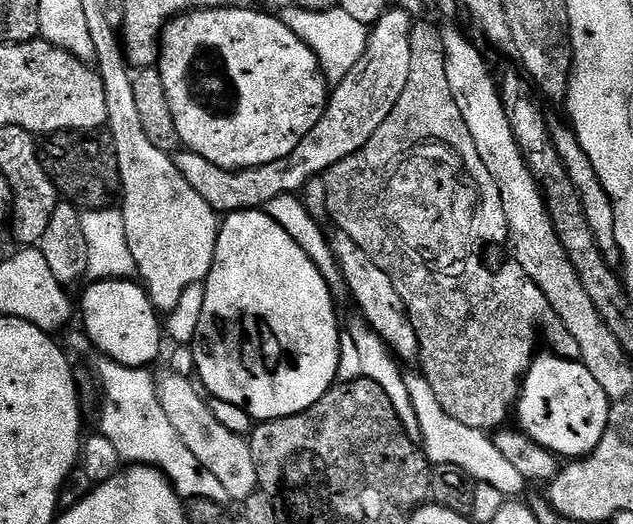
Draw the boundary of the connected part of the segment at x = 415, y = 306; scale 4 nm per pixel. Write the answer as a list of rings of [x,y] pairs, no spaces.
[[[417,20],[411,31],[411,59],[410,59],[410,79],[406,83],[406,91],[398,99],[394,109],[386,117],[386,123],[370,135],[370,139],[354,155],[334,163],[328,172],[323,174],[324,190],[326,199],[324,205],[327,209],[327,216],[332,217],[336,224],[335,228],[341,233],[350,235],[386,275],[390,275],[390,283],[398,287],[398,295],[402,295],[402,303],[406,303],[410,319],[414,323],[414,331],[418,335],[420,344],[419,364],[424,364],[422,376],[430,383],[434,393],[438,397],[439,403],[445,408],[446,414],[458,419],[458,422],[464,423],[468,427],[478,428],[485,431],[496,431],[505,424],[507,417],[513,416],[517,401],[520,400],[520,390],[522,388],[522,378],[528,372],[534,360],[536,349],[536,332],[540,325],[544,328],[544,337],[549,341],[551,352],[557,357],[579,358],[578,342],[570,335],[562,323],[562,319],[551,309],[546,295],[530,278],[523,273],[520,268],[511,267],[511,269],[490,269],[484,260],[480,259],[480,249],[482,243],[498,243],[507,240],[508,227],[504,208],[502,207],[502,197],[499,195],[498,183],[494,175],[488,171],[478,155],[476,145],[472,140],[468,126],[466,126],[465,117],[461,115],[460,108],[453,99],[453,92],[450,91],[450,82],[446,76],[445,65],[445,44],[442,43],[440,33],[441,28],[424,21]]]

